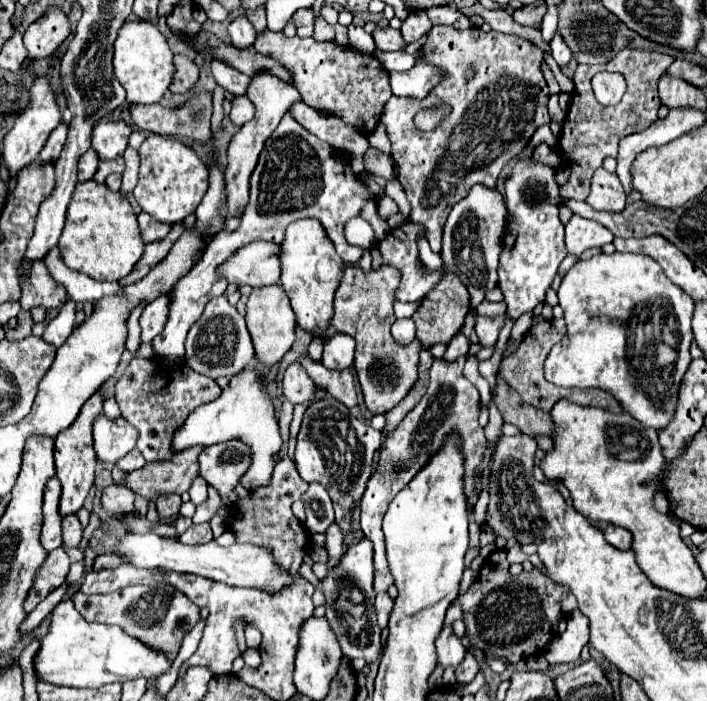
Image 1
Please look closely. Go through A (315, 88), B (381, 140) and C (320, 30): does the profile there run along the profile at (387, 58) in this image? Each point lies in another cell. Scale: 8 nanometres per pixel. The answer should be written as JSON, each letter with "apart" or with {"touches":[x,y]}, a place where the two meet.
{"A":{"touches":[381,63]},"B":"apart","C":"apart"}

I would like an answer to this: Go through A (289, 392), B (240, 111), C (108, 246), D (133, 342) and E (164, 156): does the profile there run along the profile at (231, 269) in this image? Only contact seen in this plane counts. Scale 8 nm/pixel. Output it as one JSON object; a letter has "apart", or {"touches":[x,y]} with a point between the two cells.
{"A":"apart","B":"apart","C":"apart","D":"apart","E":"apart"}

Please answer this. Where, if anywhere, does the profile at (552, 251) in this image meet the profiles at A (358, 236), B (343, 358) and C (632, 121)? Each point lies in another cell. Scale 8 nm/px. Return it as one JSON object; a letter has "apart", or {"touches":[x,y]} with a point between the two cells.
{"A":"apart","B":"apart","C":{"touches":[560,192]}}

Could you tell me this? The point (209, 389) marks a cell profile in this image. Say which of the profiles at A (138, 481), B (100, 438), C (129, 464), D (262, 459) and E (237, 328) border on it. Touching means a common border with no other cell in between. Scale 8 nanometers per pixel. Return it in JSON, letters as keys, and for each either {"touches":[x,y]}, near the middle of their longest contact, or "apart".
{"A":{"touches":[161,460]},"B":{"touches":[131,426]},"C":{"touches":[141,454]},"D":{"touches":[187,417]},"E":{"touches":[199,372]}}

